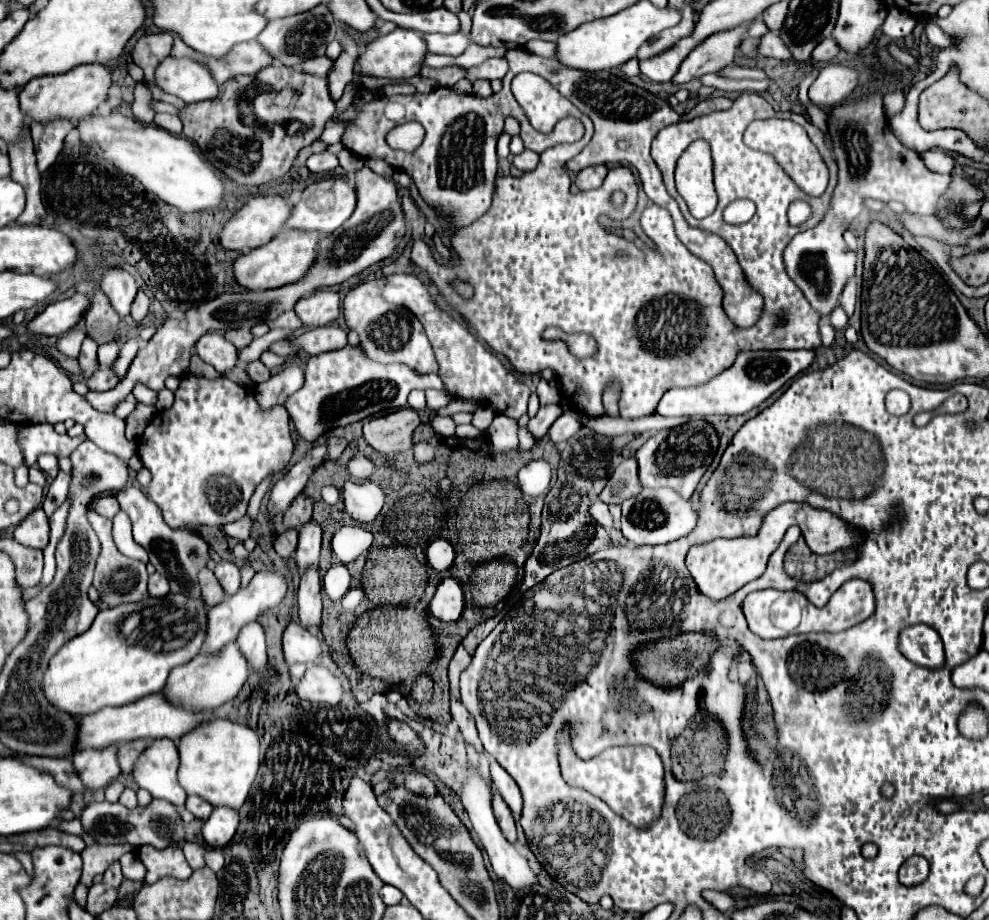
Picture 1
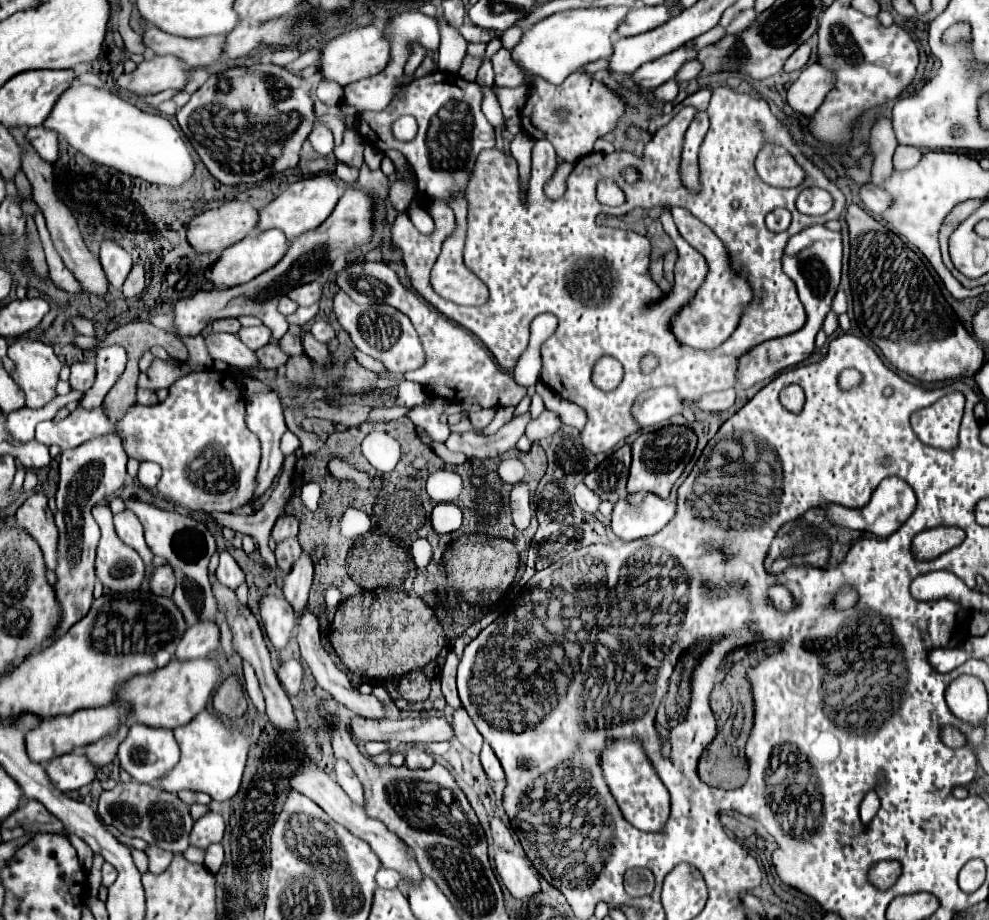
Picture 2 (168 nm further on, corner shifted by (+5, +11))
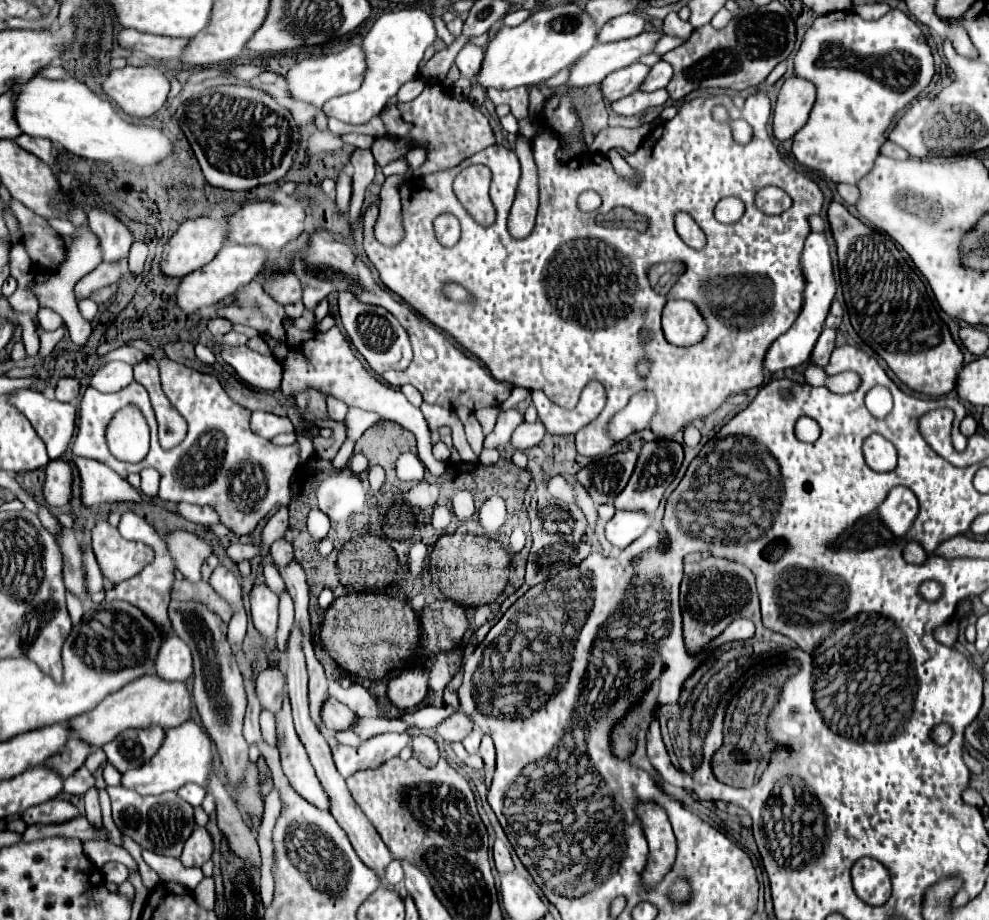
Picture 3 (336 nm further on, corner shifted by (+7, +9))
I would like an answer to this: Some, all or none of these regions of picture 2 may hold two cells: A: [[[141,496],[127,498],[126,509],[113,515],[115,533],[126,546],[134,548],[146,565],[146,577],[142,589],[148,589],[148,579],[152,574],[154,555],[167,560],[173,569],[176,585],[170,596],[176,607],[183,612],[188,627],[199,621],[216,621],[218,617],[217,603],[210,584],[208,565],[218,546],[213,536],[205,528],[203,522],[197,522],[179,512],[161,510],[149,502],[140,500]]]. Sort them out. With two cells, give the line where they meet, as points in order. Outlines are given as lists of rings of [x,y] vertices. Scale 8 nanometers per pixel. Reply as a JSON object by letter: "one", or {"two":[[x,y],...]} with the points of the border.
{"A":{"two":[[126,509],[128,508],[138,519],[142,526],[144,542],[154,554]]}}

